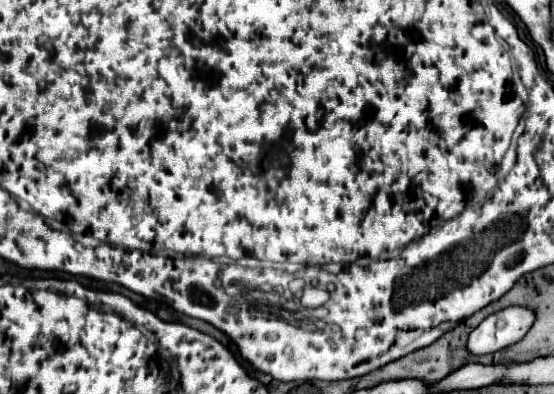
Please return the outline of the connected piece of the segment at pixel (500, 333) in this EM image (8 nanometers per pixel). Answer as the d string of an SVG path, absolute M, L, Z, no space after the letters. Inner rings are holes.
M508 307L486 317L468 339L468 349L474 355L500 351L520 341L534 323L534 313L524 307Z

